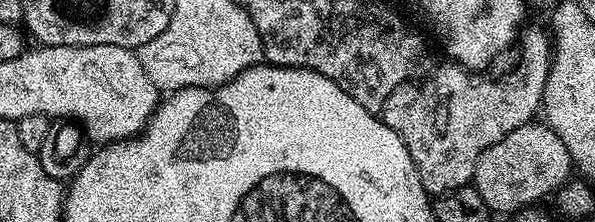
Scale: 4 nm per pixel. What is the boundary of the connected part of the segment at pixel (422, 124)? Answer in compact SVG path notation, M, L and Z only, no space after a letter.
M528 25L519 36L519 47L520 67L501 79L491 79L488 73L473 73L458 63L444 61L423 82L404 83L386 97L382 108L384 123L402 137L429 196L439 197L469 186L478 157L482 157L490 145L498 145L498 141L518 129L518 125L537 118L552 64L552 40L545 28L543 31Z

